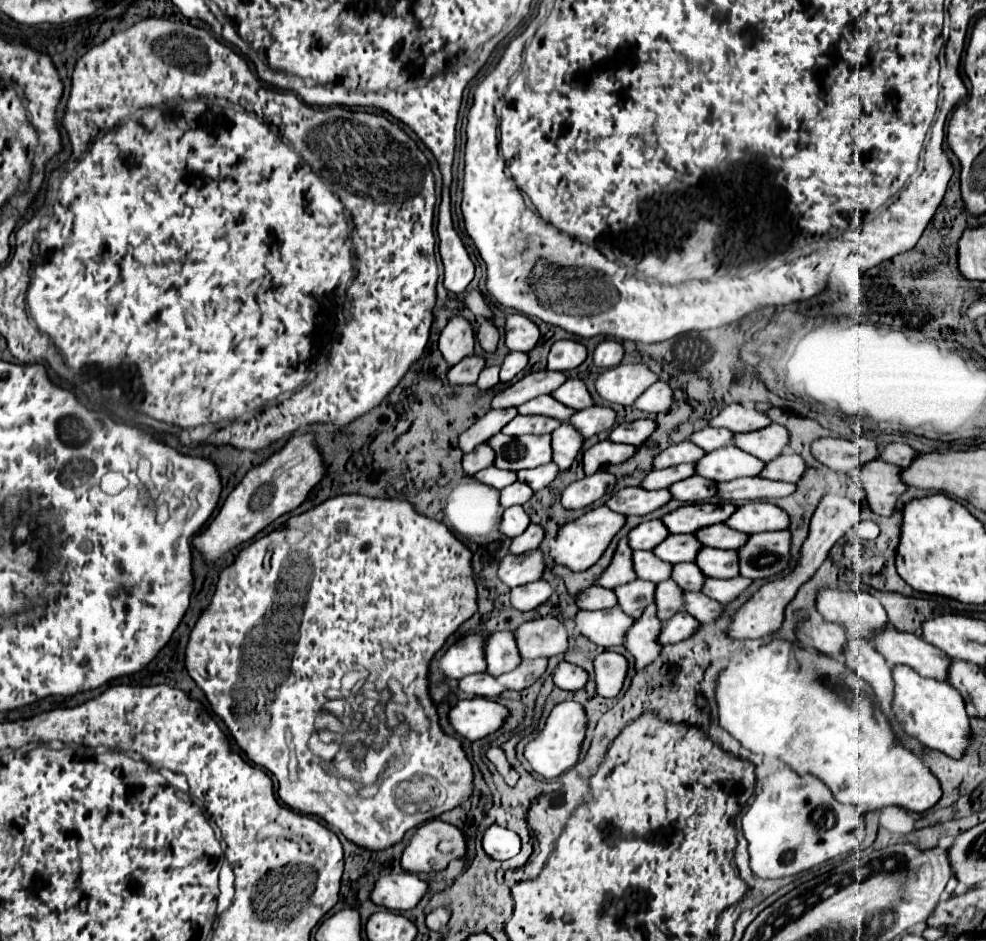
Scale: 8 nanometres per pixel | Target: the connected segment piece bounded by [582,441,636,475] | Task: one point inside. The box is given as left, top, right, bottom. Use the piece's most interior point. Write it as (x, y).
(604, 453)

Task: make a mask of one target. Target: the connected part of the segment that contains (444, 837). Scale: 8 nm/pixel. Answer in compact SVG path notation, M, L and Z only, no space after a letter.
M430 819L416 827L410 843L402 851L402 869L408 873L428 873L444 869L454 857L466 853L464 835L450 823Z

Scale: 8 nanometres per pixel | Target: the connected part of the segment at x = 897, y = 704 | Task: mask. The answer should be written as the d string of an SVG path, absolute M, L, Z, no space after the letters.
M894 665L892 679L894 679L892 713L896 715L896 721L900 723L904 733L916 737L918 741L922 741L932 749L938 749L950 757L960 759L970 739L968 715L960 693L948 681L922 677L918 671L906 665Z

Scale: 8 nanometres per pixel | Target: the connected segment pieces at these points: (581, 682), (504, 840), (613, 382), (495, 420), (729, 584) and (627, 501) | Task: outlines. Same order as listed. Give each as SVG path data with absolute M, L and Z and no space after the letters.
M562 661L554 671L552 671L552 681L556 687L560 689L566 689L566 691L576 691L576 689L582 689L586 685L586 671L578 665L572 665L572 663L566 663Z
M490 825L486 831L484 831L484 837L482 837L482 847L484 851L492 857L492 859L498 859L498 861L504 861L504 859L510 859L514 857L518 851L520 851L520 837L506 829L506 827L500 827L500 825Z
M630 363L612 367L598 375L594 387L602 399L628 407L656 381L658 375L654 375L646 365Z
M490 409L484 417L480 417L470 429L466 429L460 437L458 437L458 447L462 449L462 453L472 451L474 447L486 443L492 435L496 435L506 423L512 421L512 417L516 417L516 409Z
M706 577L704 585L702 585L702 593L708 595L710 599L718 601L718 603L728 603L734 597L738 597L752 581L746 577L732 577L732 579L712 579Z
M624 487L606 501L606 507L622 515L648 515L670 499L666 489L644 491L640 487Z

